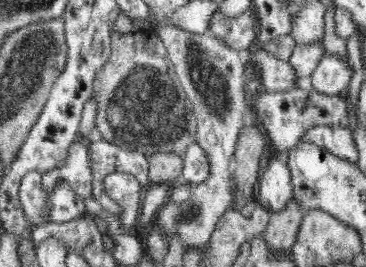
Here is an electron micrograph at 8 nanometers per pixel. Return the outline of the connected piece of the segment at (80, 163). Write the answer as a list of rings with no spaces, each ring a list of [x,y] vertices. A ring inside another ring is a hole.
[[[76,132],[70,148],[67,148],[66,162],[60,168],[42,173],[42,189],[54,192],[59,182],[65,182],[82,200],[93,197],[93,171],[89,156],[91,140]]]

